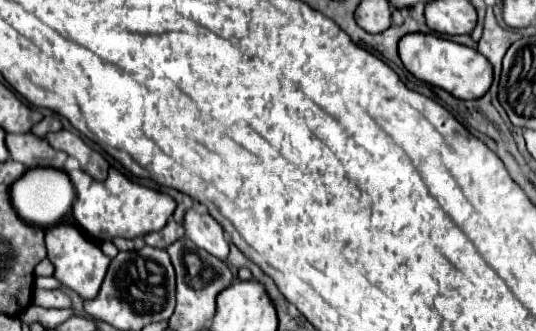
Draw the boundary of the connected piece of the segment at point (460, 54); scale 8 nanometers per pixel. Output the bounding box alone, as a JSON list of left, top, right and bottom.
[398,33,492,99]

